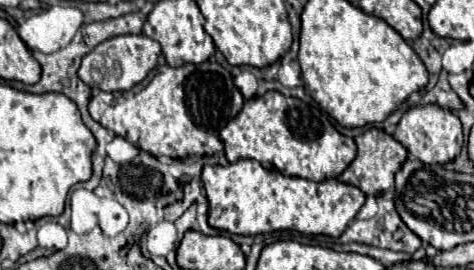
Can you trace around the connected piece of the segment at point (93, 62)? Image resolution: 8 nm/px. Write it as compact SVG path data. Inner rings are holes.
M129 34L129 36L115 36L101 42L93 52L89 52L79 68L79 78L87 86L97 86L103 92L125 92L139 84L159 62L161 46L145 36L145 34Z

